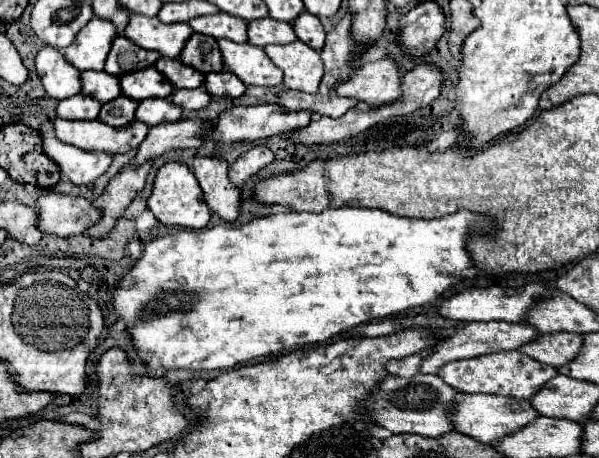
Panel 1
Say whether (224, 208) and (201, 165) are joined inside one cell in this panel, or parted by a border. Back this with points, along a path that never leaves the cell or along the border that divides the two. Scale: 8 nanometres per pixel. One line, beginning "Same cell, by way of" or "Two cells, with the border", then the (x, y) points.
Same cell, by way of (218, 183)

